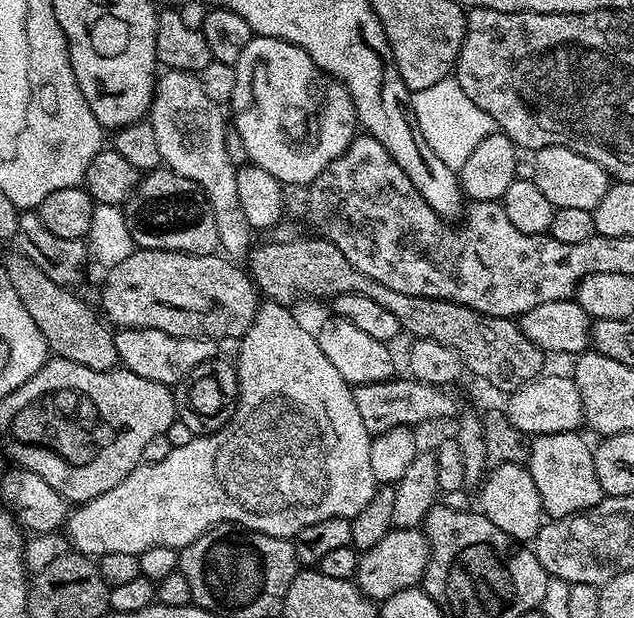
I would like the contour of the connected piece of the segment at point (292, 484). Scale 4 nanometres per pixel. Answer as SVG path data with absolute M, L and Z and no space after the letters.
M273 300L260 302L247 333L241 336L237 345L239 355L235 358L239 394L231 421L209 435L196 436L191 445L174 447L171 453L167 453L167 457L163 457L163 461L142 462L126 479L119 481L115 489L107 489L107 493L80 504L67 520L67 539L74 552L90 557L100 557L107 553L131 553L138 556L155 545L180 549L218 523L232 523L246 531L258 531L271 537L292 540L293 536L299 533L299 529L307 529L307 525L315 525L315 521L327 521L327 517L351 521L361 512L363 505L371 501L379 484L375 473L371 473L371 437L367 429L363 429L363 420L355 409L353 387L335 369L335 365L327 360L326 354L319 348L316 336L311 331L308 332L289 310L291 309L288 306Z

